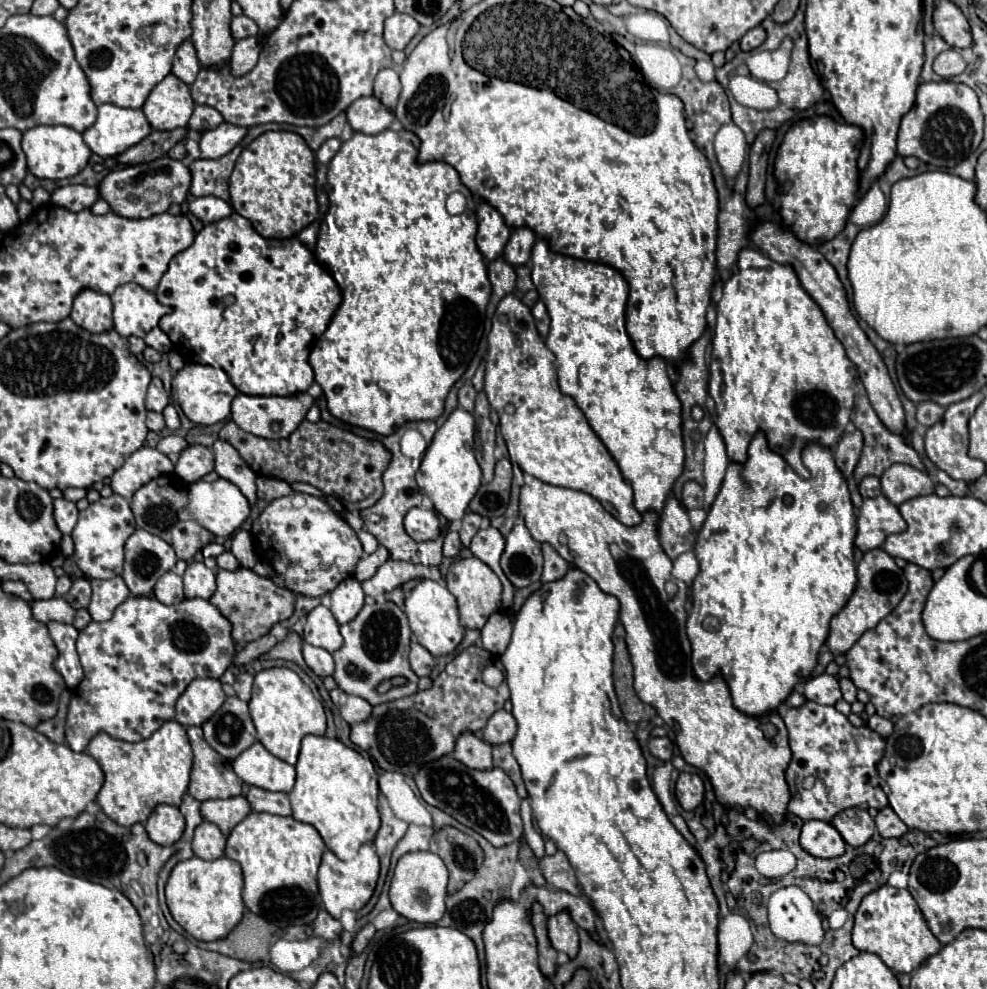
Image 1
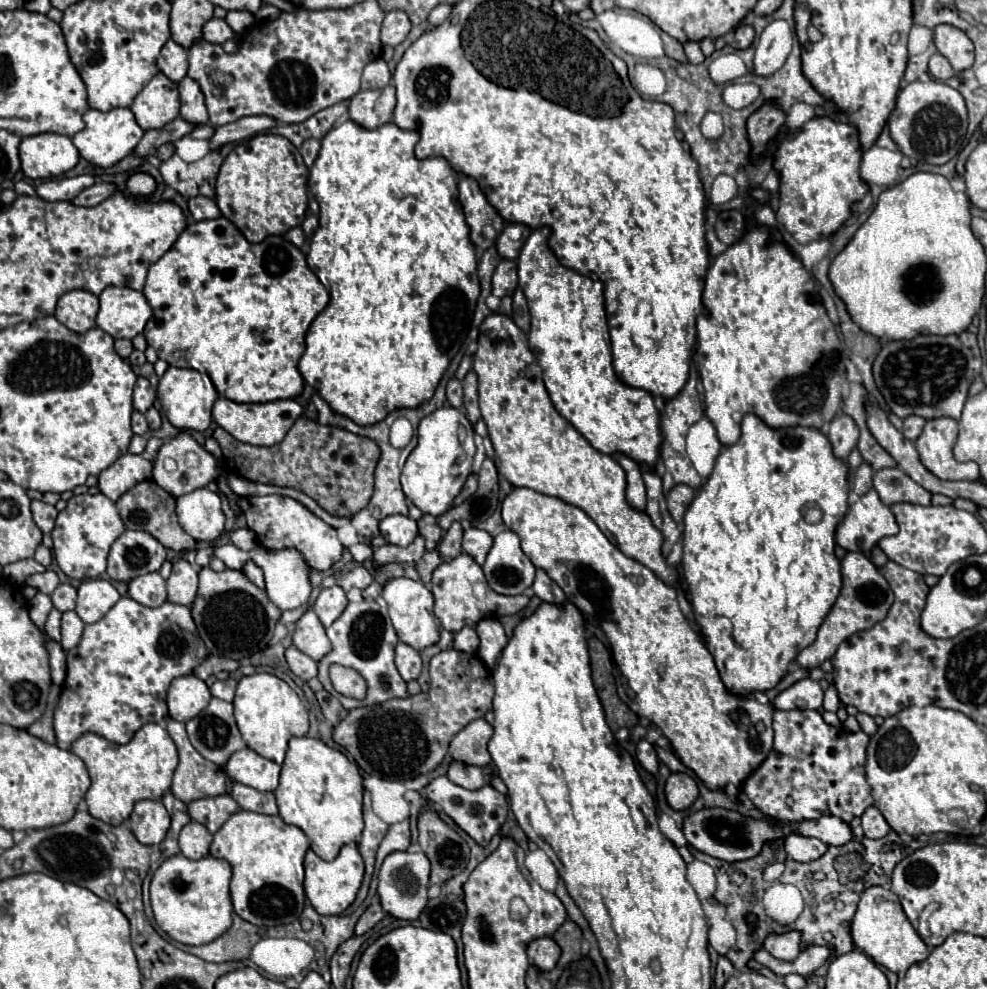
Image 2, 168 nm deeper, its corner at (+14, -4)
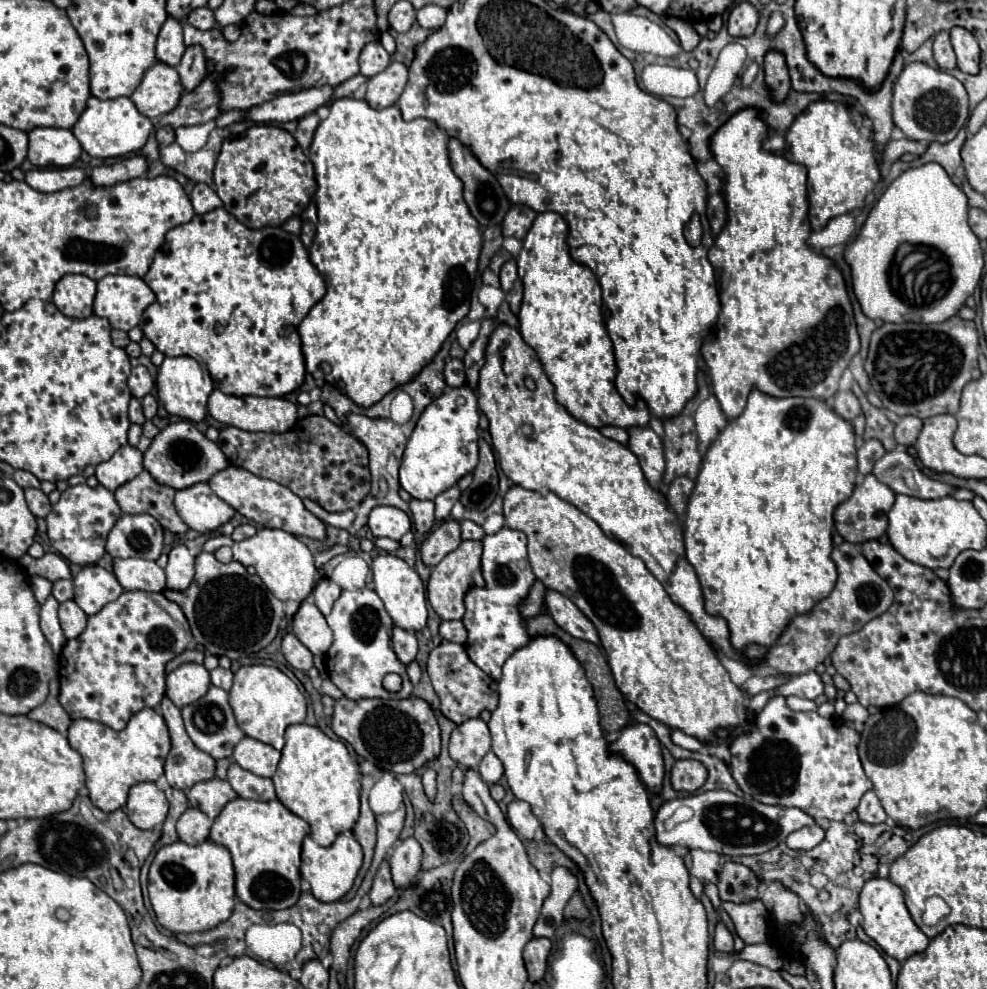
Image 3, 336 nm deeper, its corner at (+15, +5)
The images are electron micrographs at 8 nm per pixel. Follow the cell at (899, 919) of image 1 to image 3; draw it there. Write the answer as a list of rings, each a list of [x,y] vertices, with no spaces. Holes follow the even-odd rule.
[[[874,877],[874,879],[866,881],[866,885],[860,891],[860,913],[864,917],[862,927],[864,927],[866,935],[872,941],[876,941],[884,953],[898,959],[900,963],[904,963],[908,957],[912,957],[916,953],[922,953],[930,943],[930,939],[912,921],[912,917],[904,905],[900,887],[894,885],[890,879]]]

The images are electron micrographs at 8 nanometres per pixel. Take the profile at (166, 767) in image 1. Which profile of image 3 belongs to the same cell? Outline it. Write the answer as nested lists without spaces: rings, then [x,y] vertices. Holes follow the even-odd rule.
[[[142,709],[132,715],[122,731],[112,731],[98,721],[76,719],[68,729],[68,743],[82,755],[90,799],[104,813],[122,809],[130,787],[136,783],[156,781],[164,773],[164,761],[170,751],[168,727],[154,709]]]

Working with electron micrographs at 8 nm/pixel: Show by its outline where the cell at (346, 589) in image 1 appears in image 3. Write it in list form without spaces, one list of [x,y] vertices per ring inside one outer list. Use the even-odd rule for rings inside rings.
[[[328,577],[320,579],[320,583],[314,587],[312,599],[314,599],[316,607],[322,611],[324,617],[332,611],[332,605],[340,597],[340,593],[342,593],[342,589],[332,579],[328,579]]]

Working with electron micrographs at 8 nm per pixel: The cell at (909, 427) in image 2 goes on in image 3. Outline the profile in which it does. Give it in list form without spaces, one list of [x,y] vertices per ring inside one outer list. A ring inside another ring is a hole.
[[[906,415],[896,425],[896,441],[900,445],[914,445],[920,429],[922,429],[922,419],[918,419],[914,415]]]

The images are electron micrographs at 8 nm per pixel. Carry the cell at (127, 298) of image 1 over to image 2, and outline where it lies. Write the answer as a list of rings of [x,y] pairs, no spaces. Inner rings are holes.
[[[107,286],[99,294],[101,306],[97,312],[97,326],[113,338],[135,338],[143,332],[151,318],[151,306],[143,292],[133,288]]]

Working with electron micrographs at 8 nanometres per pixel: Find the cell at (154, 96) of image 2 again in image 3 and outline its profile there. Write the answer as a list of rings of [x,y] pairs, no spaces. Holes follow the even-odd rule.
[[[156,63],[146,71],[130,99],[142,115],[154,119],[170,113],[178,105],[182,91],[178,71],[166,63]]]

